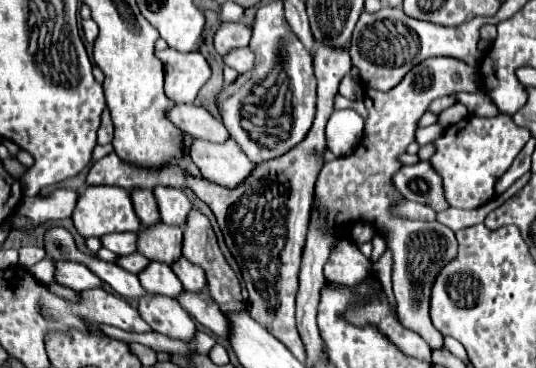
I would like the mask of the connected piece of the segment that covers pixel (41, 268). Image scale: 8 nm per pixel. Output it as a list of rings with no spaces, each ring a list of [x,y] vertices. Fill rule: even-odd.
[[[43,258],[35,266],[31,266],[29,272],[39,278],[39,282],[55,282],[55,262],[49,258]]]

